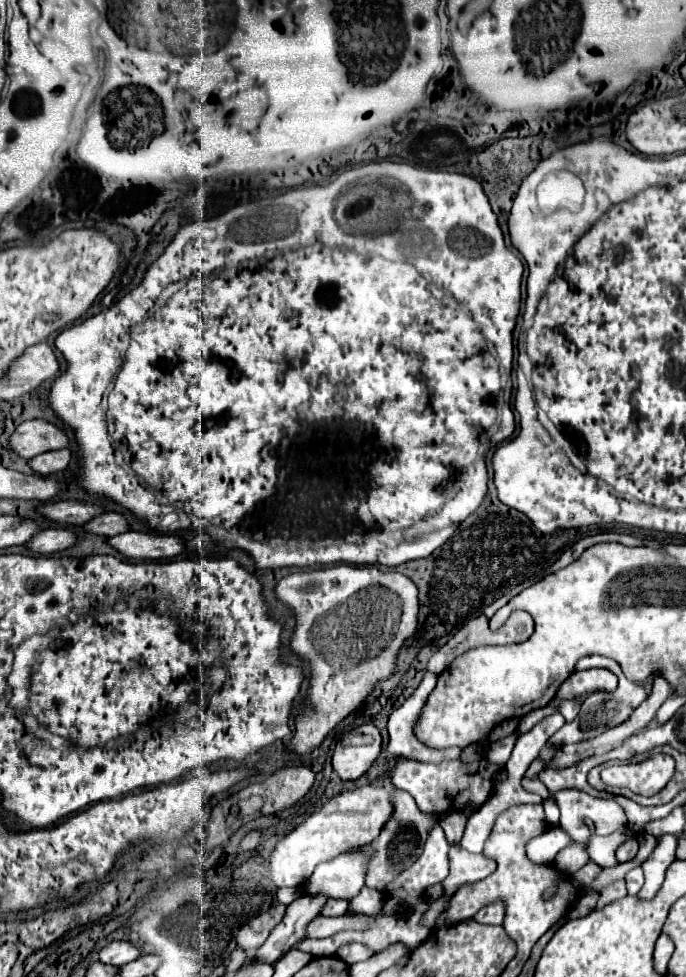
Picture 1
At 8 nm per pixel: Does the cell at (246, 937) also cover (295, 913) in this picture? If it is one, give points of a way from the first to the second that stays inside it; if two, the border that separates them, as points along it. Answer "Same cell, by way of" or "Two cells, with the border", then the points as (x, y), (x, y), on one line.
Two cells, with the border (255, 956), (256, 951), (270, 936), (272, 929), (284, 917), (287, 906)

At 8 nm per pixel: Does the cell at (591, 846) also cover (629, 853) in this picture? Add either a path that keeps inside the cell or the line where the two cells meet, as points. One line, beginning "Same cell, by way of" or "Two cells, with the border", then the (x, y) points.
Two cells, with the border (620, 862), (619, 859), (616, 857), (616, 849), (618, 849), (618, 847), (622, 845), (624, 841), (626, 841), (626, 839), (637, 837)

